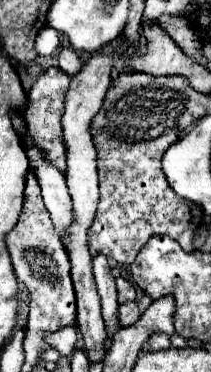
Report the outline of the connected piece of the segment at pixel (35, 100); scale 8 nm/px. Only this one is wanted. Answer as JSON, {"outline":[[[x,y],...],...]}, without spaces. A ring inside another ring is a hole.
{"outline":[[[51,67],[31,87],[31,91],[27,95],[29,107],[25,109],[29,133],[33,135],[37,145],[41,145],[41,149],[45,149],[47,159],[61,171],[65,171],[65,145],[63,145],[63,135],[61,135],[61,115],[63,115],[63,99],[65,99],[67,89],[69,89],[69,77],[61,69]]]}

